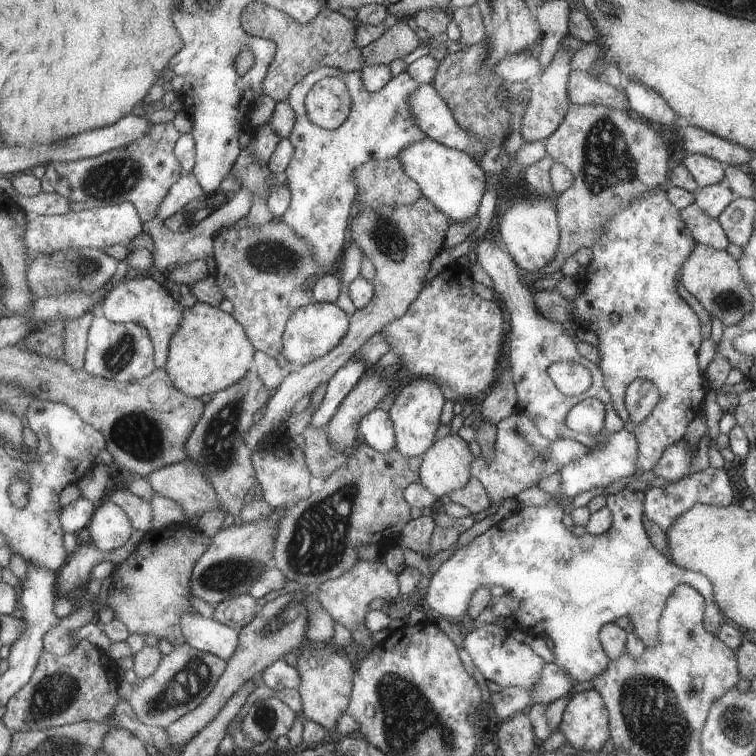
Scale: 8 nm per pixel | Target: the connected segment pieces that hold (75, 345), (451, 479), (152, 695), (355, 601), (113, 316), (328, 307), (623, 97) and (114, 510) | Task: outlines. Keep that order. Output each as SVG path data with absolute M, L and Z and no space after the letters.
M85 312L81 317L70 319L65 329L65 354L63 361L69 363L74 370L84 371L85 354L87 352L87 334L92 324L94 313Z
M448 434L422 456L420 482L441 502L442 496L464 488L471 481L474 456L470 454L468 444L458 435Z
M186 643L182 646L175 647L174 651L170 654L162 655L156 672L152 676L140 679L133 685L121 680L117 691L121 699L129 700L132 709L143 723L152 727L166 728L179 718L182 718L186 713L194 710L211 693L211 690L214 690L214 686L216 686L218 679L222 676L226 667L227 662L223 658L196 650Z
M364 559L359 560L348 573L317 586L314 593L322 608L333 620L351 632L359 625L365 624L366 615L370 612L370 602L374 598L382 598L384 602L393 603L401 595L397 576L384 566L382 560L365 561Z
M148 274L145 277L128 277L106 292L100 302L102 314L110 322L138 323L150 331L156 351L156 365L158 368L165 368L169 360L171 339L182 326L186 308L170 296L163 283L159 283L157 279Z
M315 300L297 309L289 318L283 338L284 356L292 363L290 367L296 370L328 354L345 337L346 330L348 314L344 314L336 304L322 304Z
M572 69L567 81L567 95L572 105L602 105L619 111L629 110L629 98L624 88L613 87L608 82L593 77L587 70L580 71Z
M105 501L87 526L91 543L101 551L113 551L130 540L134 526L121 506Z

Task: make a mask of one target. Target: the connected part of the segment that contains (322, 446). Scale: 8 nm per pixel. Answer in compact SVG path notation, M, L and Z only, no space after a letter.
M308 425L303 431L303 455L307 468L313 476L326 480L337 468L347 463L348 453L338 452L328 440L324 428L317 429Z

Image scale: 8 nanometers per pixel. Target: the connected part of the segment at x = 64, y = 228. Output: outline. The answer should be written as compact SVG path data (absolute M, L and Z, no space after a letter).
M122 203L119 205L110 205L109 207L98 207L88 209L87 211L76 212L71 210L64 215L38 215L34 220L27 220L25 226L25 247L27 252L28 261L30 259L39 260L42 255L51 255L60 249L79 249L93 248L103 249L112 244L120 244L128 246L136 236L141 234L144 230L144 222L138 214L135 206L130 203Z

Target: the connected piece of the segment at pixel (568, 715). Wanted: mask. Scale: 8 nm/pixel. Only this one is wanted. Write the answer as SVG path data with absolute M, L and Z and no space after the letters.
M596 689L576 693L563 712L559 732L566 736L574 748L599 755L606 739L610 737L609 711L605 706L605 699L602 694Z

